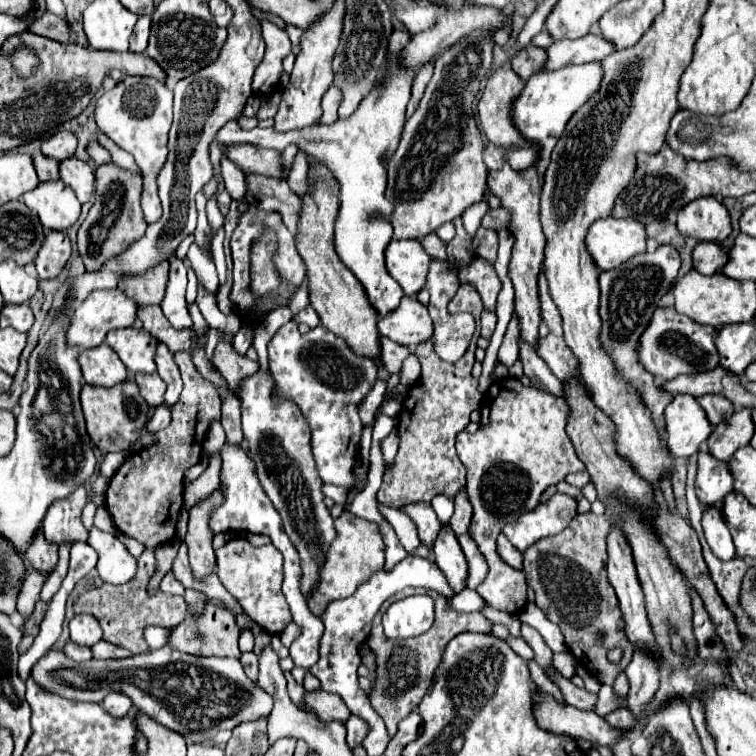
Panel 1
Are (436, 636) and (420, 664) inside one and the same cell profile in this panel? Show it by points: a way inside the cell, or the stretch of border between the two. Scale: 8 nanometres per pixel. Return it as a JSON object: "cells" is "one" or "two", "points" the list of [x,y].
{"cells":"one","points":[[431,653]]}

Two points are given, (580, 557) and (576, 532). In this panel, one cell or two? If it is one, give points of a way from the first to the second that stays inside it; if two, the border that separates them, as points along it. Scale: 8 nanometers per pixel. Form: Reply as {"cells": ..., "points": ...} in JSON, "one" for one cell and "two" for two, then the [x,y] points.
{"cells":"one","points":[[577,545]]}

